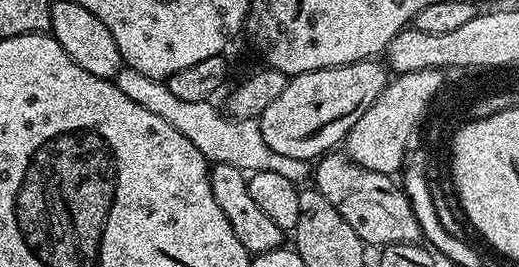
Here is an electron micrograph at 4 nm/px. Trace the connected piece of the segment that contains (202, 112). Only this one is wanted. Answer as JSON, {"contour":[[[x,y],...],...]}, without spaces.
{"contour":[[[123,67],[117,72],[115,84],[127,99],[139,103],[139,107],[147,107],[159,119],[167,119],[175,131],[187,135],[195,147],[201,149],[206,161],[213,165],[230,165],[244,171],[246,174],[259,171],[276,171],[279,175],[291,179],[295,183],[308,182],[311,177],[310,162],[303,159],[291,159],[287,155],[279,155],[279,151],[271,151],[267,142],[263,139],[260,120],[254,118],[237,118],[230,116],[228,112],[220,111],[213,106],[212,100],[199,103],[186,103],[172,94],[165,81],[156,81],[147,75],[139,75],[139,71]]]}

